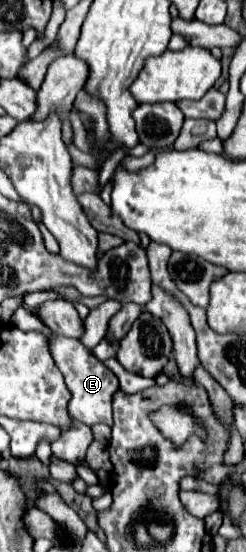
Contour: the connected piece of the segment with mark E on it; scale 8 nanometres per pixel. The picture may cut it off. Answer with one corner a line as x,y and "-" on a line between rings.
54,336
50,340
50,350
56,366
66,378
66,386
72,392
72,400
68,404
70,416
88,426
94,426
100,422
106,422
108,426
112,426
112,396
114,392
118,392
116,374
110,372
98,358
94,358
90,350
82,348
78,340
72,340
66,336

